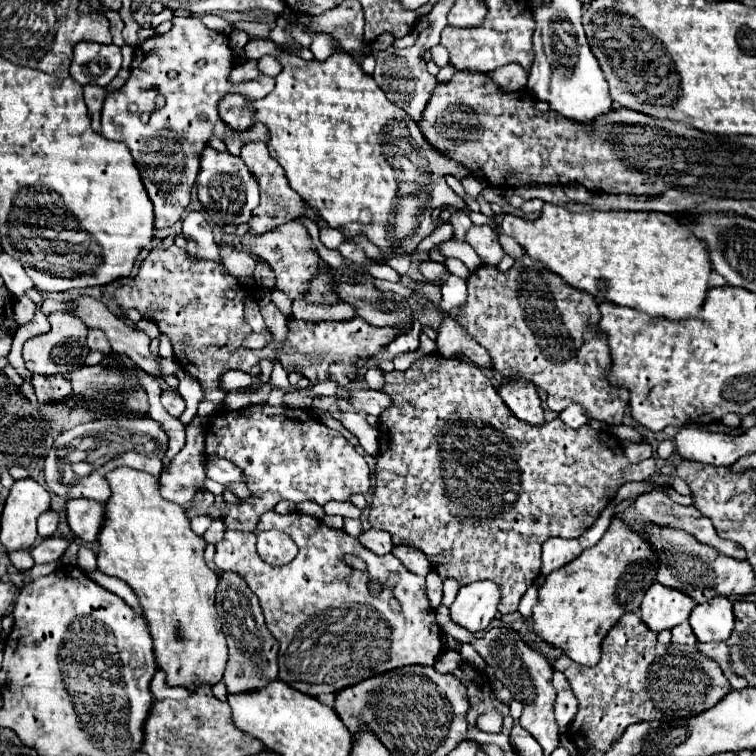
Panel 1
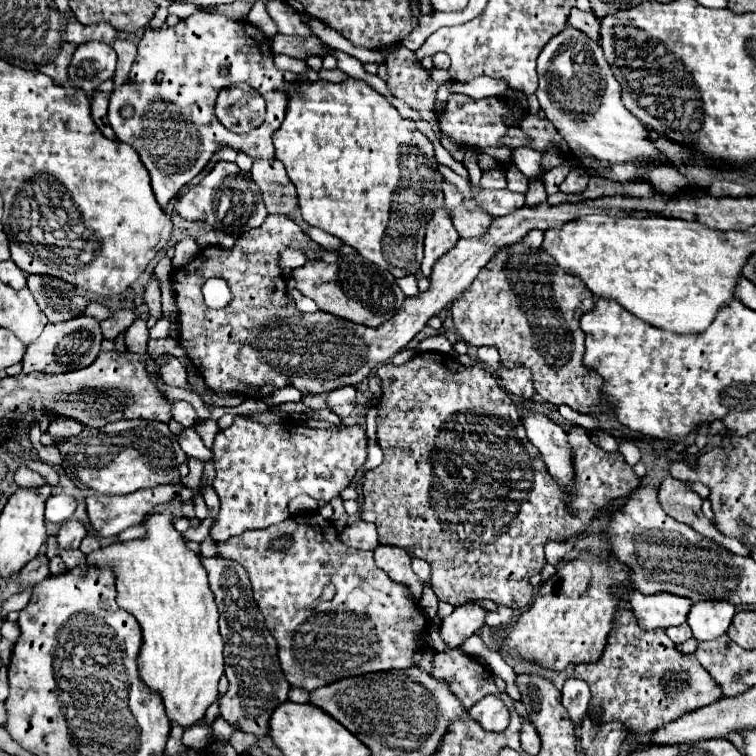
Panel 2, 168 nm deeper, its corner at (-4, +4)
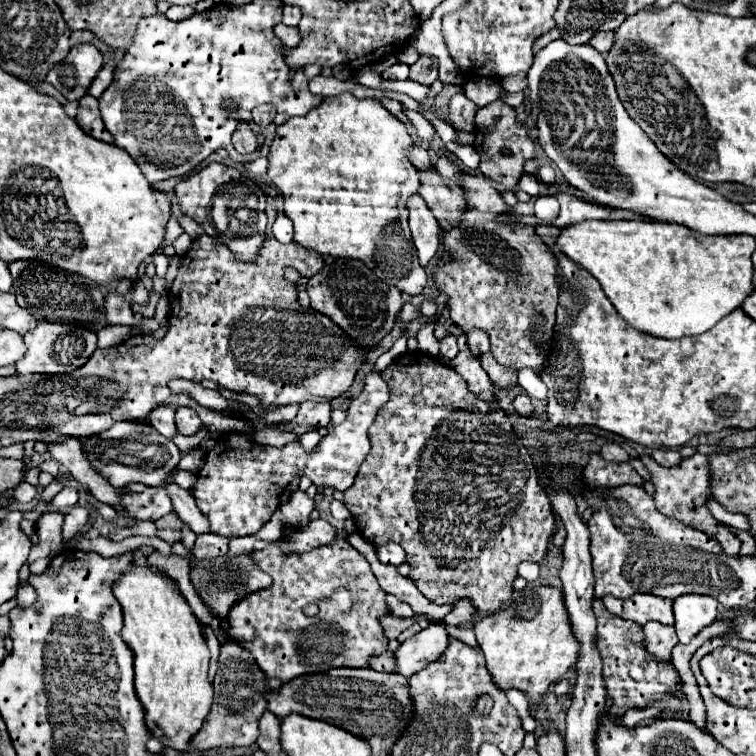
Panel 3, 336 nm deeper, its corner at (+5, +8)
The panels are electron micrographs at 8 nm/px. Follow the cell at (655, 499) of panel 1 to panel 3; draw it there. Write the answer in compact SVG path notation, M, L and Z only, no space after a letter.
M695 453L693 457L681 459L679 465L669 467L669 469L663 469L661 465L657 465L649 455L641 457L641 461L643 461L643 465L647 467L647 471L651 475L651 483L655 485L655 495L653 495L655 507L663 515L667 515L671 519L677 519L677 521L685 523L687 527L699 529L699 531L707 533L709 537L717 539L721 543L721 547L727 551L727 555L739 555L741 541L735 537L735 533L731 529L719 525L715 521L715 517L711 515L711 511L705 507L705 495L709 495L709 463L707 463L707 455Z

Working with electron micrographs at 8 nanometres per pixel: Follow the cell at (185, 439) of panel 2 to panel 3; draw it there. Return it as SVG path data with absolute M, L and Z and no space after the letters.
M157 407L151 411L151 415L147 417L149 423L153 423L153 427L165 435L167 439L173 439L175 435L179 435L177 425L175 425L175 409L169 407Z

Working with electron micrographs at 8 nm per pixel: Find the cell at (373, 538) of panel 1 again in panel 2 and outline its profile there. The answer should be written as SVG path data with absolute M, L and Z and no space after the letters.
M362 519L346 525L344 531L338 533L338 539L342 539L342 543L354 549L372 551L378 547L378 533L376 533L374 523L366 523Z

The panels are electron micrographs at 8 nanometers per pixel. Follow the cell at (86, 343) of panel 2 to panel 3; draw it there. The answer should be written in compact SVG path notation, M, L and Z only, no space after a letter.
M39 323L23 337L27 353L15 363L19 375L27 373L69 373L75 367L81 367L91 353L97 349L97 333L85 327L65 325L65 323Z

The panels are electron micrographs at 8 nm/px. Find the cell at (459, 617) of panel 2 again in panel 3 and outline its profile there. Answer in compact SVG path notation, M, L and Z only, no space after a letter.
M431 623L429 627L421 629L417 635L401 643L401 647L395 651L397 673L409 679L413 673L421 671L423 665L439 659L439 655L447 649L449 641L451 635L445 623Z

